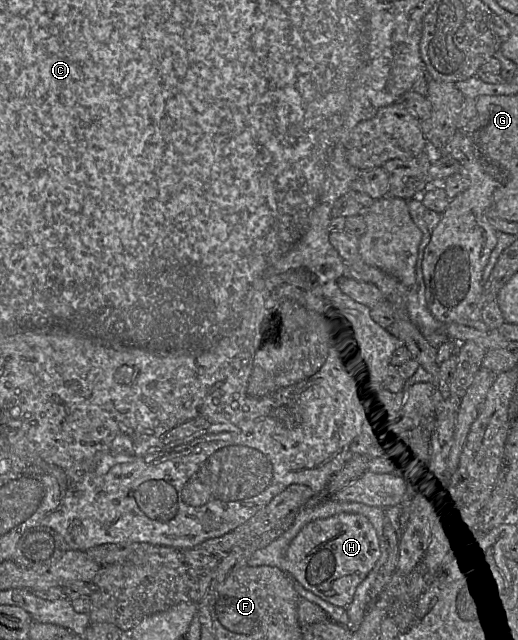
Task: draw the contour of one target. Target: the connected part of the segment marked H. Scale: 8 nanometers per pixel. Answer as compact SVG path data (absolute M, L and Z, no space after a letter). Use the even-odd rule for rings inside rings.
M344 512L304 526L286 550L284 572L289 573L303 588L324 601L346 608L353 601L356 588L373 569L380 556L380 541L370 521L363 515Z

